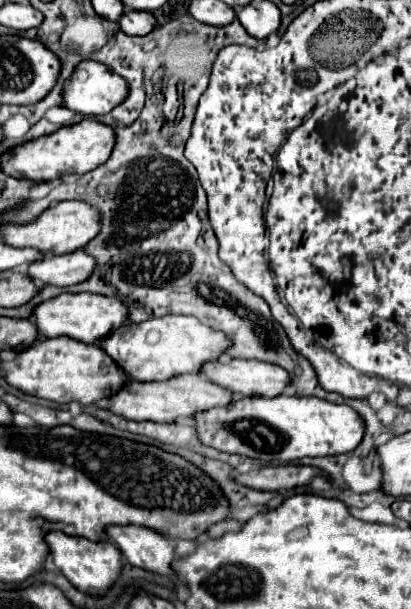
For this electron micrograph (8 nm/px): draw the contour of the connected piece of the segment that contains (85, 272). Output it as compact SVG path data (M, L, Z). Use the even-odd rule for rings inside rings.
M77 250L71 254L45 258L43 262L33 264L33 268L29 268L29 274L43 286L71 286L85 282L93 274L95 266L97 262L93 256L89 256L85 250Z

